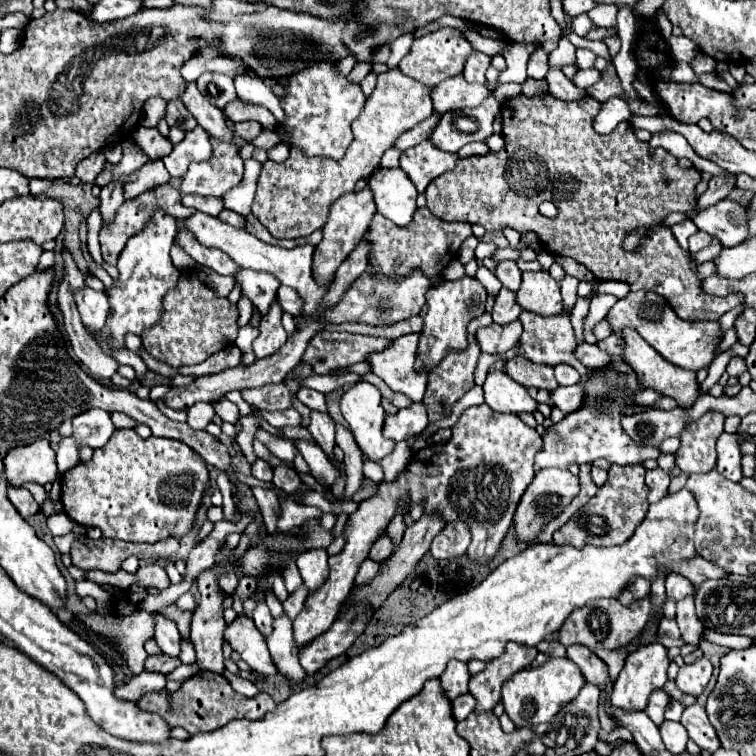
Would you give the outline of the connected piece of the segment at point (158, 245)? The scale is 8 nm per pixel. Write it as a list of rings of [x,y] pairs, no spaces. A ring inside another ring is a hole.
[[[156,211],[156,215],[152,215],[152,227],[144,227],[140,235],[132,235],[132,239],[128,239],[118,259],[120,277],[116,279],[116,287],[112,291],[106,291],[110,299],[110,315],[104,325],[104,331],[98,335],[104,353],[112,355],[112,349],[106,343],[106,333],[110,333],[114,341],[120,347],[124,347],[126,333],[142,335],[144,329],[152,327],[162,317],[162,299],[168,289],[176,287],[180,277],[180,271],[172,265],[170,259],[170,247],[174,237],[176,237],[176,221],[172,219],[172,215]]]

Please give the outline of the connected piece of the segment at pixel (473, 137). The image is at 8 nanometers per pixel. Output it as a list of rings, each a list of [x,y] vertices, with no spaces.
[[[494,99],[468,111],[448,111],[442,115],[438,127],[430,135],[432,145],[448,153],[458,153],[460,147],[472,141],[484,141],[492,135],[492,123],[500,105]]]

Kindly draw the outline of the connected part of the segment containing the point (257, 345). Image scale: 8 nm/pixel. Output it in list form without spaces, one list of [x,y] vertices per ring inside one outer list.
[[[274,301],[268,315],[262,317],[260,321],[260,335],[258,339],[254,341],[254,353],[258,359],[262,357],[268,357],[272,353],[276,353],[288,339],[284,327],[282,327],[282,311],[280,311],[280,305]]]

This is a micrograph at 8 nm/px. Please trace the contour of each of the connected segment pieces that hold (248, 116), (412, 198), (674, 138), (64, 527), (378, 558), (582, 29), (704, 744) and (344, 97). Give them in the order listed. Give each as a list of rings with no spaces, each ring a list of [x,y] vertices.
[[[240,99],[228,103],[224,111],[226,111],[226,115],[234,123],[240,123],[240,121],[258,121],[260,125],[264,125],[264,129],[276,129],[276,125],[278,125],[276,119],[274,119],[274,115],[266,107],[244,105]]]
[[[380,167],[370,175],[368,187],[372,189],[376,211],[396,225],[408,225],[416,213],[416,187],[400,169]]]
[[[658,133],[658,135],[654,135],[654,137],[650,139],[649,145],[651,153],[658,147],[664,147],[664,149],[666,149],[668,153],[672,153],[676,159],[686,157],[686,159],[690,159],[692,163],[694,163],[696,159],[700,159],[700,157],[694,153],[694,149],[686,143],[686,139],[684,139],[682,135],[678,135],[678,133]]]
[[[56,513],[52,517],[48,517],[48,529],[52,535],[64,535],[64,533],[70,533],[72,529],[72,521],[64,515],[64,513]]]
[[[382,535],[382,537],[378,537],[376,539],[376,543],[372,545],[372,549],[370,549],[370,553],[368,553],[368,559],[372,559],[372,561],[376,561],[376,563],[382,563],[388,555],[390,555],[390,539],[388,539],[388,535]]]
[[[586,13],[572,19],[572,31],[576,35],[586,35],[590,29],[594,29],[594,27],[592,27],[592,21],[590,21],[590,17]]]
[[[700,703],[688,705],[688,707],[684,709],[684,713],[682,713],[680,723],[686,727],[690,739],[692,739],[700,749],[706,749],[706,751],[710,751],[710,753],[714,753],[716,749],[720,749],[716,731],[714,731],[714,727],[712,727],[710,721],[708,721],[708,715],[706,715],[706,711],[704,711],[704,705],[700,705]]]
[[[330,61],[304,69],[302,73],[280,83],[284,83],[286,87],[286,97],[280,99],[282,109],[286,111],[286,121],[282,123],[282,127],[290,133],[286,143],[290,147],[302,149],[310,157],[322,155],[340,159],[352,141],[350,123],[358,117],[358,111],[366,101],[360,85],[348,83],[344,75],[338,75],[336,63]]]

